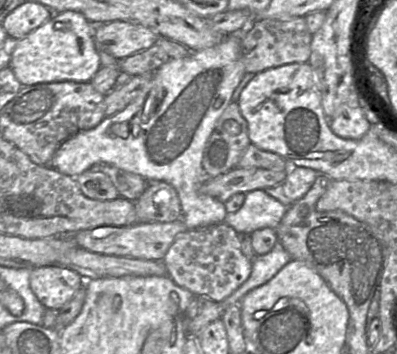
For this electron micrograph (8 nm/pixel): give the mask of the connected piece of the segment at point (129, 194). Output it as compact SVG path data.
M94 164L87 170L106 175L117 189L119 196L133 202L143 193L148 183L141 176L110 164Z

